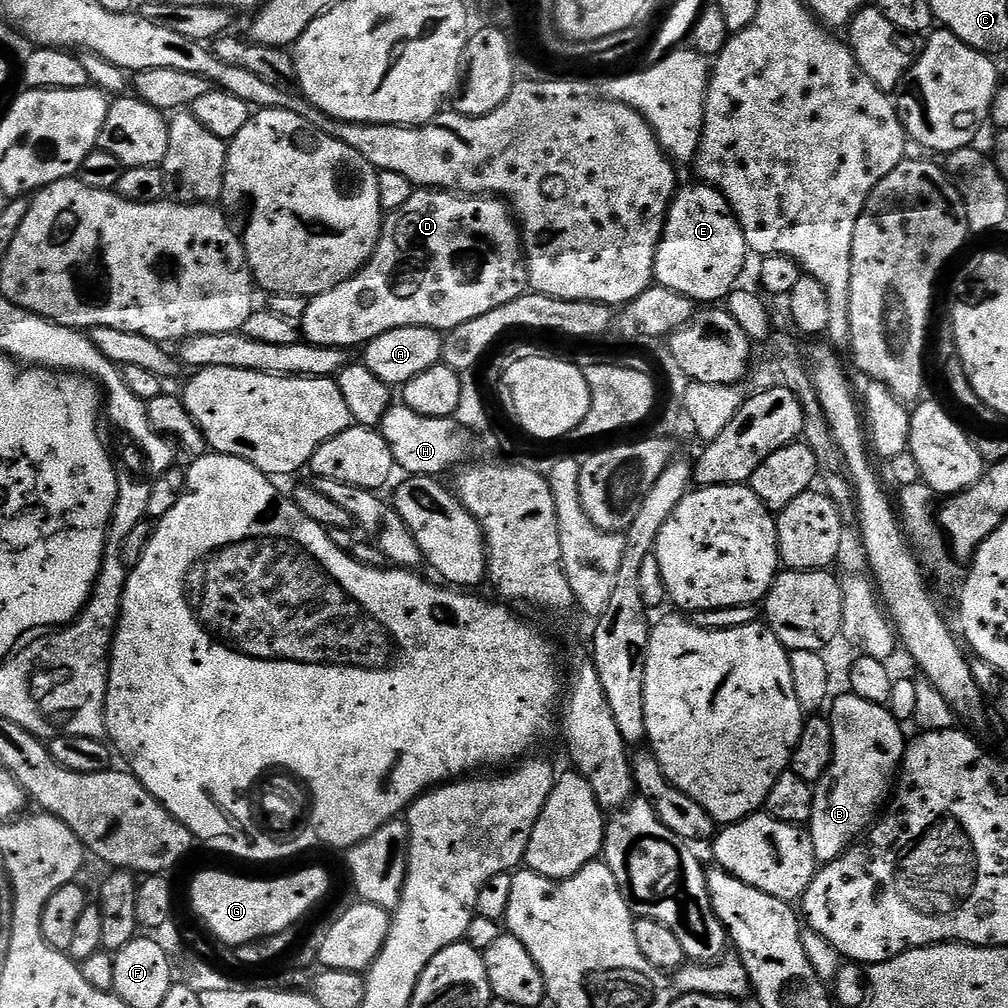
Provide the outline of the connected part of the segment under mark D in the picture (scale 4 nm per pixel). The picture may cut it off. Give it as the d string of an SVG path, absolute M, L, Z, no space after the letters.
M416 190L413 191L410 202L406 202L406 206L401 206L399 210L389 212L383 217L380 241L374 250L374 254L365 262L363 268L350 279L343 280L338 286L309 299L305 313L298 321L298 332L307 343L314 346L330 346L331 348L347 348L349 350L366 346L371 340L378 338L378 334L386 334L386 330L398 330L402 326L422 326L423 328L432 328L441 334L447 334L452 329L462 326L474 318L482 318L482 314L490 314L490 310L494 310L506 302L514 302L514 298L525 295L529 288L528 262L524 258L518 225L511 207L503 199L487 194L465 196L455 192L441 192L439 190Z

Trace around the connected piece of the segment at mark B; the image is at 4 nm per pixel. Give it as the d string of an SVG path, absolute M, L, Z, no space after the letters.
M851 694L838 696L830 704L834 754L826 774L815 785L810 825L814 854L821 865L838 859L881 815L893 791L906 747L901 723L885 705Z

